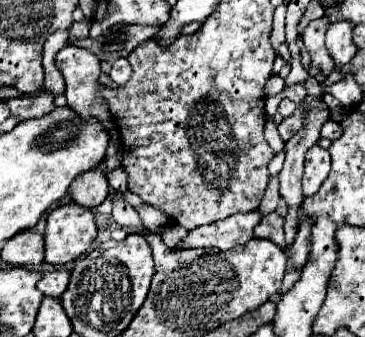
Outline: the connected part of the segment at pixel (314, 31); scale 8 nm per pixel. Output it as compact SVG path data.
M319 18L319 20L309 22L307 28L303 30L303 42L311 56L311 62L319 66L325 72L325 76L329 76L335 70L335 62L331 54L327 54L327 48L325 48L325 32L329 24L331 22L327 22L327 18Z

